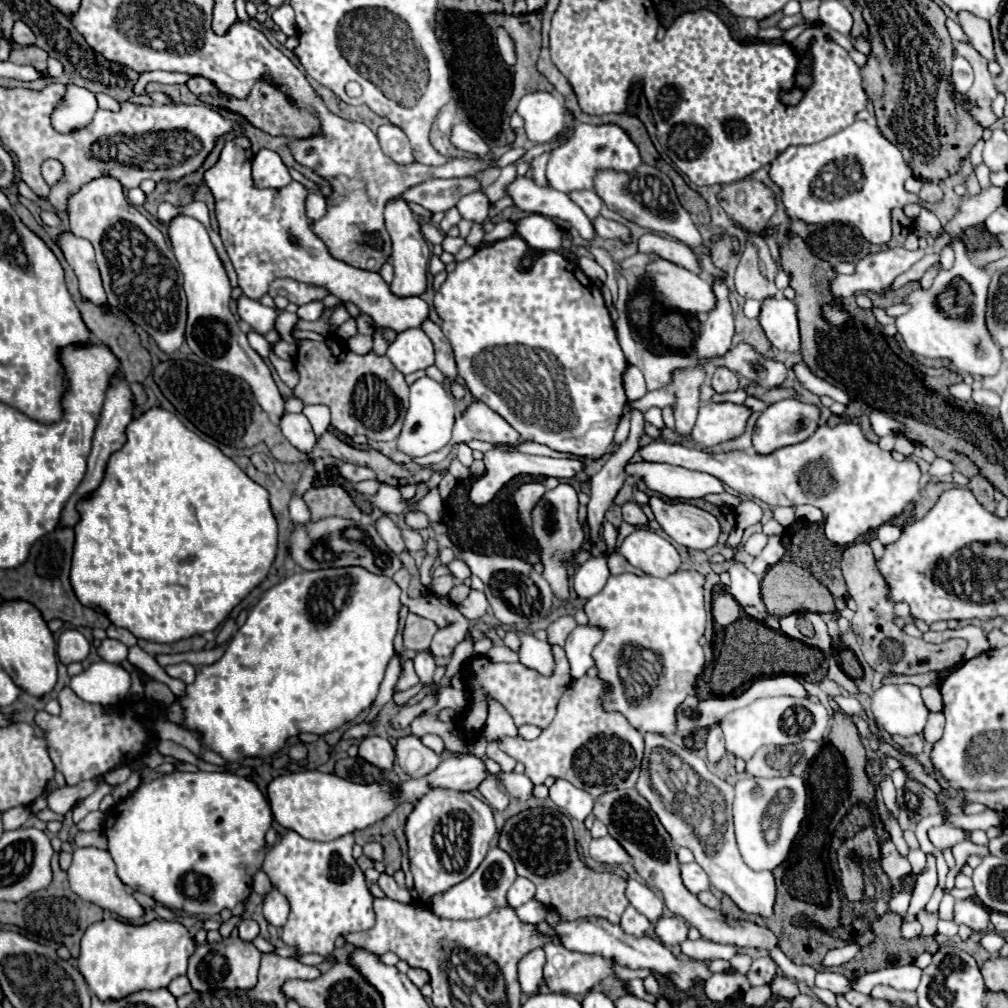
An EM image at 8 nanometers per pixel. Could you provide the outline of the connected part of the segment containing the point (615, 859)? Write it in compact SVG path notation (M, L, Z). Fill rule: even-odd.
M610 835L600 837L600 839L592 839L590 841L590 857L594 861L600 863L608 863L608 865L620 865L620 863L630 863L630 855L618 845L618 841Z

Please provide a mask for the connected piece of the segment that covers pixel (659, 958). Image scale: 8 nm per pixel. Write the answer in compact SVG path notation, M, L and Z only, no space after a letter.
M548 911L546 921L558 931L558 935L562 939L562 945L568 951L578 951L578 953L586 953L586 955L602 955L602 957L612 959L614 963L618 963L622 967L630 967L630 969L648 967L650 971L654 971L658 975L668 977L682 991L688 991L690 987L694 987L696 981L706 981L706 979L712 977L712 971L708 969L706 963L694 961L694 959L682 961L666 945L662 945L660 941L650 939L650 937L636 939L632 935L626 935L620 929L620 925L612 925L604 919L578 919L578 921L568 923L568 921L562 921L554 911Z

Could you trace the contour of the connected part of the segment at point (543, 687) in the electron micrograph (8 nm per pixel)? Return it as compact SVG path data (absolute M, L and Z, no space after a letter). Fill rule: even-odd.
M551 645L551 650L556 666L549 677L540 675L538 671L522 665L520 661L516 661L516 663L494 663L488 657L482 657L482 655L470 657L462 665L462 673L466 673L472 679L472 685L468 685L470 703L456 717L456 727L460 727L460 731L464 733L466 739L476 737L484 729L486 717L488 717L488 699L498 701L512 715L516 727L520 727L524 723L530 723L530 725L536 725L536 727L544 729L552 723L552 719L556 715L556 703L558 703L560 695L568 689L572 679L570 677L570 665L564 649L558 645Z

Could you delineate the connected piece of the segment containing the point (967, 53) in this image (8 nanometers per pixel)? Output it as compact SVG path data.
M956 41L954 51L956 51L956 55L962 55L974 69L974 85L970 87L970 91L966 95L966 105L968 105L970 115L984 127L984 119L990 119L990 121L998 119L990 109L998 91L996 91L994 79L988 71L988 61L966 41Z

